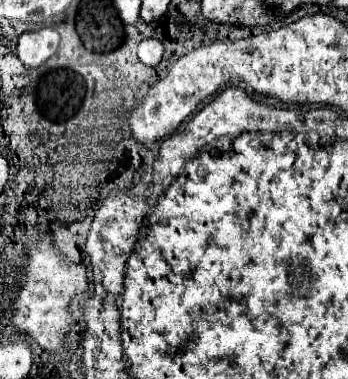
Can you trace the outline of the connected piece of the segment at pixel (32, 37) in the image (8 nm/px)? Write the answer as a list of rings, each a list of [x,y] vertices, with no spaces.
[[[54,28],[24,32],[18,40],[18,58],[28,68],[40,68],[58,50],[60,36]]]

